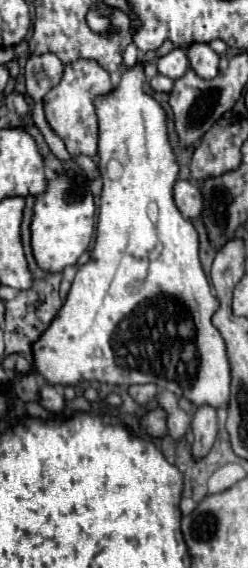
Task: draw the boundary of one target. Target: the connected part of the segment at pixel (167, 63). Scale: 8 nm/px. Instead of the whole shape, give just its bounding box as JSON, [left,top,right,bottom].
[158,49,188,79]

